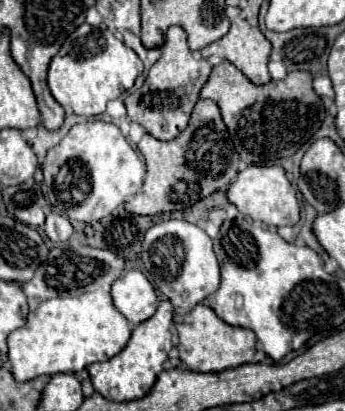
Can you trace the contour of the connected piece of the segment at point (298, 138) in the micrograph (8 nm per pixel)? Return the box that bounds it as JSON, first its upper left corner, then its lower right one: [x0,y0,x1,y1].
[200,60,324,164]

